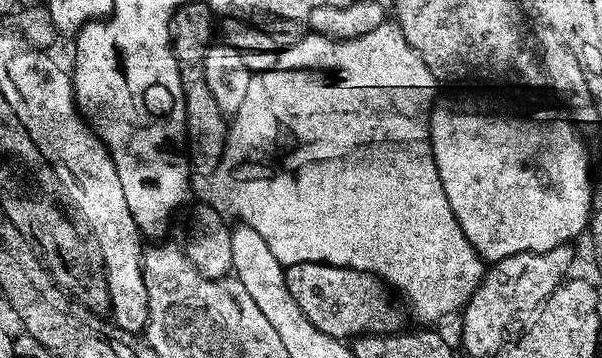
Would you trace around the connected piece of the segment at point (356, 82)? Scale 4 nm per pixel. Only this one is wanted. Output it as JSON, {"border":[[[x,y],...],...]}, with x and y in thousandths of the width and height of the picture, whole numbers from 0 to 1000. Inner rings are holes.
{"border":[[[650,56],[636,59],[626,78],[620,78],[620,89],[606,89],[603,106],[578,106],[571,117],[561,106],[513,106],[498,106],[488,128],[478,128],[465,148],[463,184],[468,190],[442,204],[430,201],[419,215],[414,235],[417,263],[407,257],[410,285],[400,279],[400,302],[387,321],[369,441],[347,489],[350,542],[359,553],[355,561],[372,564],[397,606],[399,623],[419,631],[420,640],[430,631],[425,648],[437,642],[434,654],[444,654],[440,682],[457,687],[453,715],[463,709],[460,726],[477,721],[477,746],[490,743],[490,721],[518,721],[523,737],[533,737],[540,721],[556,721],[556,743],[570,732],[570,721],[643,721],[643,732],[656,732],[654,807],[676,835],[683,821],[683,765],[689,765],[689,777],[696,777],[696,855],[703,855],[703,788],[709,788],[709,855],[723,855],[729,832],[743,832],[743,788],[736,788],[736,777],[743,777],[743,765],[749,765],[749,754],[762,743],[762,721],[769,721],[769,709],[784,709],[789,701],[786,690],[776,698],[781,687],[779,670],[769,656],[752,603],[749,573],[739,547],[739,525],[729,531],[733,508],[723,508],[723,483],[729,472],[716,475],[716,461],[723,455],[723,430],[716,408],[703,408],[703,397],[696,397],[696,363],[703,363],[703,296],[711,296],[709,274],[724,282],[726,221],[716,193],[703,176],[696,148],[676,120],[668,84]],[[616,229],[630,229],[630,240],[643,240],[643,251],[650,251],[656,318],[623,318],[623,330],[616,330],[616,363],[603,363],[603,352],[610,352],[610,341],[596,330],[596,285],[603,285],[603,274],[590,274],[590,263],[596,263],[596,240],[616,240]],[[596,374],[603,374],[603,408],[610,408],[610,374],[616,374],[616,408],[623,408],[623,419],[603,419],[603,430],[616,430],[616,441],[603,441],[603,453],[596,453],[596,419],[590,419],[590,408],[596,408]],[[556,408],[576,408],[576,419],[590,419],[590,453],[576,441],[576,475],[570,475],[570,453],[556,441]]]}

